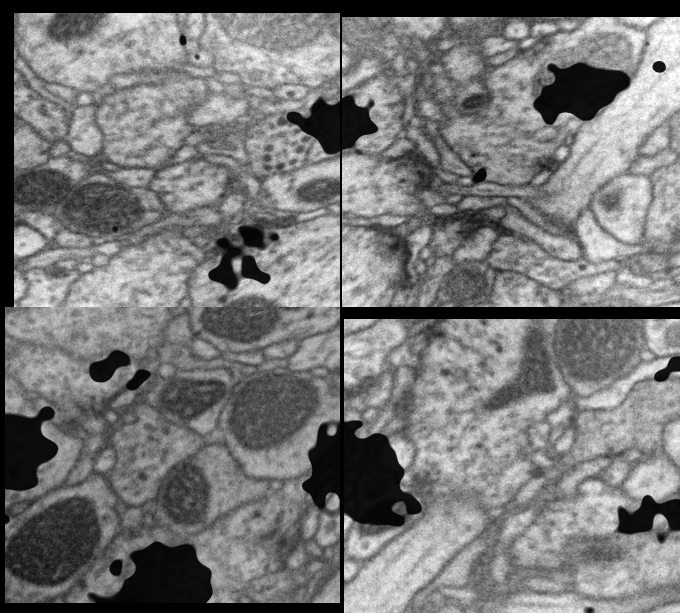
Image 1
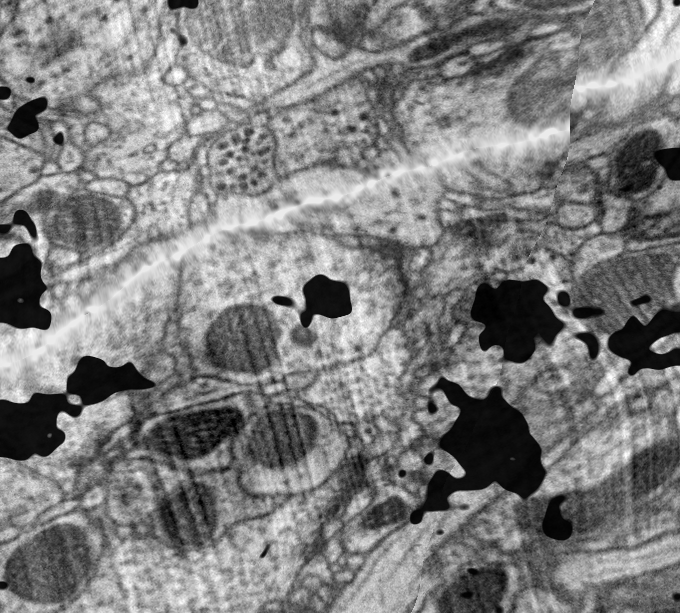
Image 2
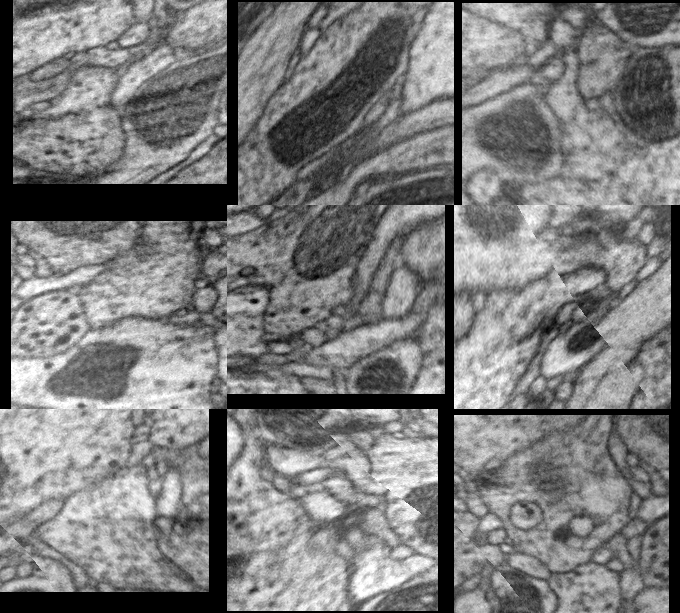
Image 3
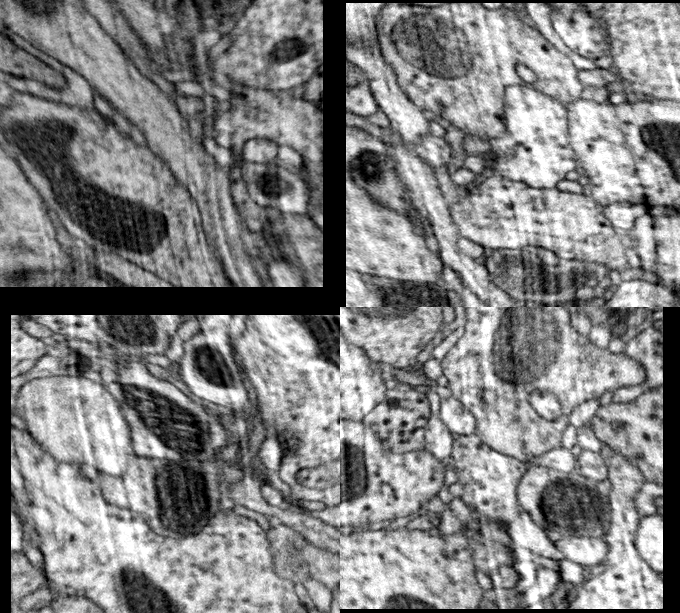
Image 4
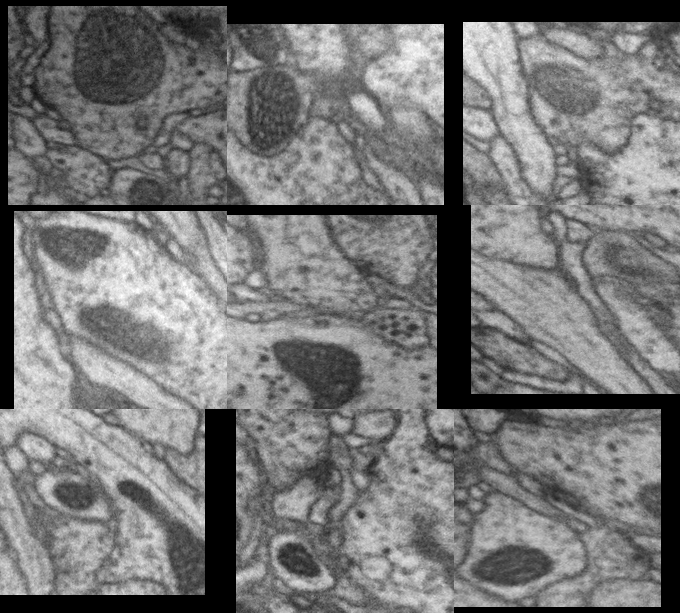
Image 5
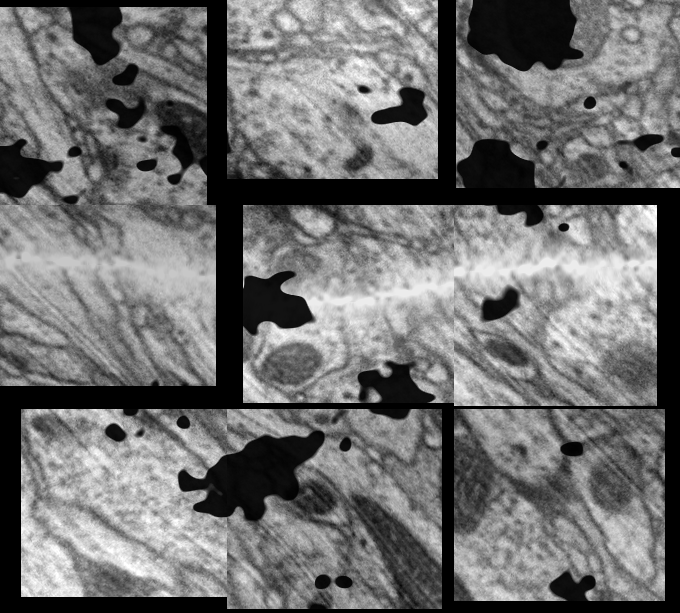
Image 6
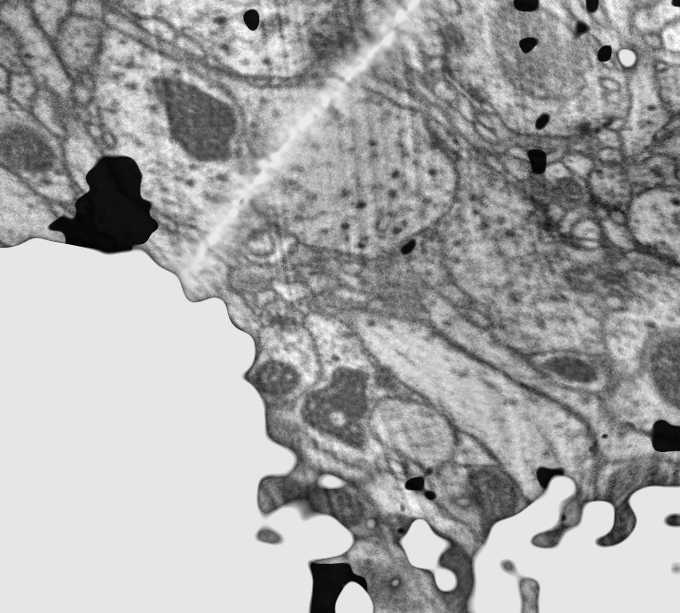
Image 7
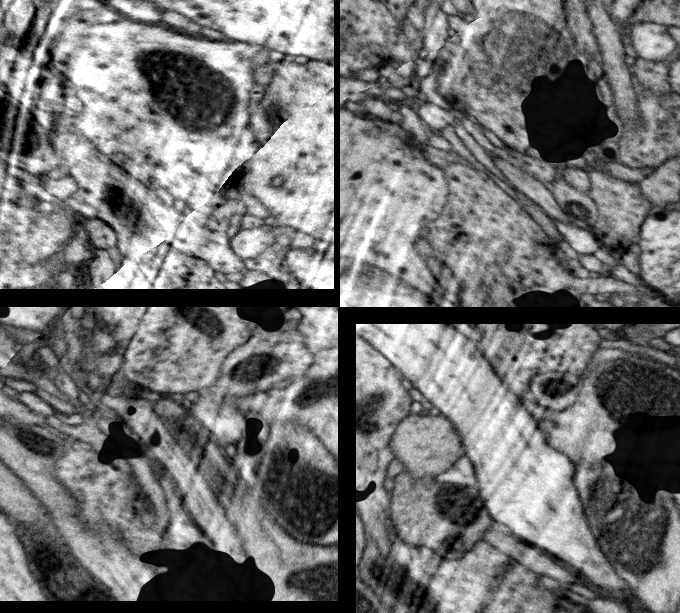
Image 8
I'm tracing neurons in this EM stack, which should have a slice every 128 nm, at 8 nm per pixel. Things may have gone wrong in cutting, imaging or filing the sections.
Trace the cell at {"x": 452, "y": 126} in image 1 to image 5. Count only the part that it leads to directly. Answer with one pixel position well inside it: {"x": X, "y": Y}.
{"x": 576, "y": 99}

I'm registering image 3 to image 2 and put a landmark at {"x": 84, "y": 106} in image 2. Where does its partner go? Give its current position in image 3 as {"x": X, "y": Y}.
{"x": 513, "y": 482}

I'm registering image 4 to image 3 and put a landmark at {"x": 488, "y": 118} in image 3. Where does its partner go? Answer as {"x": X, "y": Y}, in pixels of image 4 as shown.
{"x": 318, "y": 545}

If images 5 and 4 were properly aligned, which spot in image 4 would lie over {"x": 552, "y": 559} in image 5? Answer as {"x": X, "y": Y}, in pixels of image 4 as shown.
{"x": 317, "y": 38}

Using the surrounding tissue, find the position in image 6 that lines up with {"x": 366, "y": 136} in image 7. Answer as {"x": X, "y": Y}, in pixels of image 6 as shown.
{"x": 371, "y": 101}

